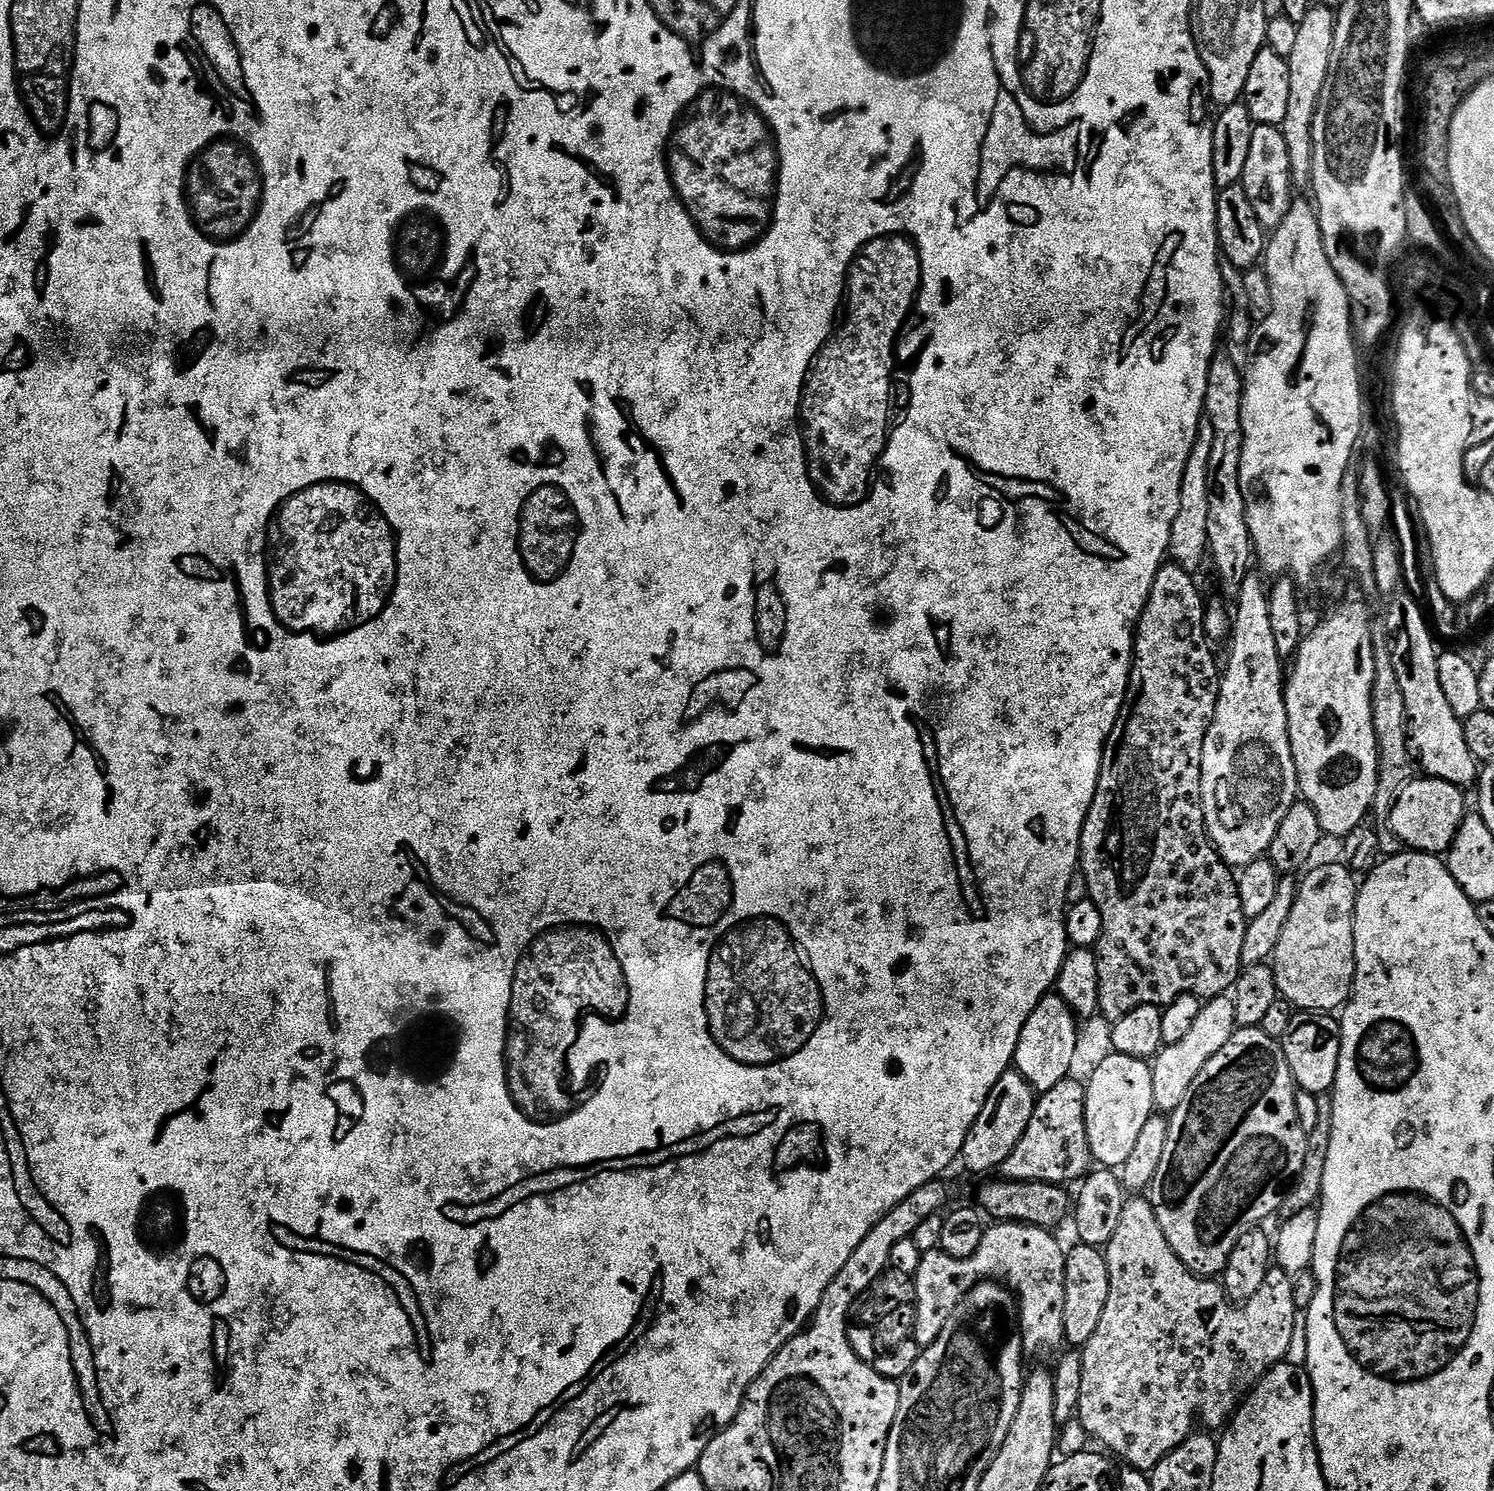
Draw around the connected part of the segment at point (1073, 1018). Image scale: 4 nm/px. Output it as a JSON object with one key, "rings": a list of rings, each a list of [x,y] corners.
{"rings":[[[1046,995],[1042,1002],[1038,1002],[1038,1006],[1034,1006],[1034,1014],[1030,1014],[1030,1018],[1026,1018],[1026,1026],[1022,1026],[1014,1061],[1015,1071],[1020,1072],[1022,1078],[1026,1078],[1033,1092],[1049,1092],[1054,1090],[1054,1086],[1058,1086],[1058,1082],[1068,1079],[1077,1031],[1078,1017],[1060,996]]]}

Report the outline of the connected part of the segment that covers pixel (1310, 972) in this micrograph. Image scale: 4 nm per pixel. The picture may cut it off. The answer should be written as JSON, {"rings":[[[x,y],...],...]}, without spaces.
{"rings":[[[1345,865],[1319,867],[1309,871],[1304,881],[1299,881],[1293,910],[1290,911],[1274,953],[1274,971],[1279,995],[1287,1000],[1293,1009],[1332,1014],[1343,1009],[1348,997],[1352,995],[1352,979],[1356,977],[1354,910],[1358,880],[1352,877],[1350,869],[1351,867]]]}

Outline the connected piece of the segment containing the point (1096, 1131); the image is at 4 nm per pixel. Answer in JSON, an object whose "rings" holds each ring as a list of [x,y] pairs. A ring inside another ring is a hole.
{"rings":[[[1112,1054],[1101,1062],[1090,1078],[1084,1093],[1086,1134],[1090,1142],[1092,1159],[1105,1169],[1116,1170],[1124,1165],[1134,1151],[1134,1142],[1142,1126],[1153,1116],[1154,1082],[1149,1061]]]}

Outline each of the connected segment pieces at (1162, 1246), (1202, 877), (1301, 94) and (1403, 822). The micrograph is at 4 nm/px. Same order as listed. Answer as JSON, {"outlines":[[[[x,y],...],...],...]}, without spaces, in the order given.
{"outlines":[[[[1132,1198],[1125,1203],[1118,1228],[1103,1249],[1104,1261],[1108,1267],[1108,1297],[1102,1322],[1098,1322],[1098,1330],[1094,1330],[1094,1334],[1082,1348],[1084,1365],[1082,1366],[1082,1398],[1078,1409],[1078,1424],[1080,1420],[1081,1426],[1094,1439],[1101,1440],[1109,1448],[1107,1449],[1109,1453],[1117,1452],[1125,1460],[1123,1463],[1127,1467],[1136,1468],[1139,1472],[1148,1474],[1158,1466],[1158,1462],[1162,1462],[1162,1458],[1166,1458],[1175,1448],[1182,1446],[1182,1442],[1186,1442],[1188,1436],[1193,1435],[1195,1428],[1192,1427],[1196,1423],[1205,1424],[1208,1428],[1223,1429],[1231,1421],[1244,1397],[1256,1387],[1257,1382],[1287,1357],[1284,1355],[1291,1350],[1292,1339],[1296,1336],[1296,1288],[1292,1285],[1293,1277],[1283,1269],[1274,1266],[1266,1274],[1266,1282],[1262,1282],[1262,1290],[1258,1290],[1254,1298],[1243,1301],[1242,1306],[1229,1300],[1223,1283],[1196,1275],[1176,1257],[1174,1250],[1166,1242],[1166,1236],[1162,1234],[1162,1226],[1158,1226],[1158,1218],[1152,1209],[1151,1199],[1138,1199],[1142,1198]]],[[[1165,562],[1154,578],[1150,598],[1146,602],[1140,621],[1136,624],[1136,646],[1132,657],[1132,673],[1128,683],[1128,693],[1124,699],[1118,722],[1108,736],[1104,747],[1102,766],[1098,774],[1098,786],[1090,810],[1086,814],[1086,822],[1082,826],[1078,868],[1084,873],[1088,883],[1089,897],[1097,904],[1098,911],[1102,914],[1101,938],[1094,947],[1098,962],[1099,1015],[1111,1022],[1126,1018],[1126,1014],[1130,1014],[1130,1010],[1134,1010],[1138,1006],[1150,1006],[1151,1004],[1166,1006],[1179,996],[1193,995],[1201,998],[1223,996],[1236,983],[1242,971],[1242,942],[1250,920],[1243,914],[1237,877],[1234,875],[1233,869],[1220,859],[1220,854],[1216,851],[1212,841],[1209,840],[1208,830],[1204,827],[1202,746],[1206,742],[1206,734],[1212,725],[1214,710],[1220,697],[1222,672],[1218,664],[1216,668],[1216,660],[1212,657],[1213,645],[1204,632],[1206,600],[1200,597],[1200,588],[1192,576],[1195,575],[1182,565]]],[[[1320,2],[1313,3],[1312,8],[1306,14],[1306,19],[1296,25],[1298,38],[1294,51],[1287,56],[1290,66],[1290,103],[1282,125],[1286,146],[1290,146],[1290,154],[1294,158],[1300,158],[1300,156],[1308,158],[1312,155],[1314,114],[1318,110],[1318,98],[1322,94],[1322,86],[1326,86],[1326,78],[1330,70],[1335,25],[1336,12]]],[[[1413,778],[1396,796],[1392,813],[1386,821],[1396,839],[1405,849],[1419,854],[1444,854],[1452,847],[1454,838],[1466,815],[1462,788],[1450,782],[1431,778]]]]}

